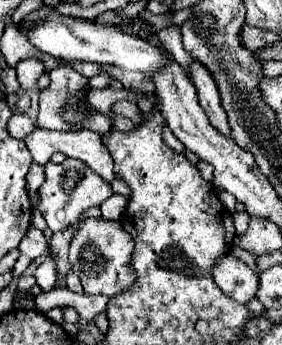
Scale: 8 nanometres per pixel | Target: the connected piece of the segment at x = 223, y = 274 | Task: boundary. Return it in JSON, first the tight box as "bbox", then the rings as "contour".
{"bbox":[214,255,258,305],"contour":[[[224,255],[214,269],[216,285],[234,301],[246,305],[250,299],[256,297],[258,291],[258,273],[252,271],[242,261],[234,259],[232,255]]]}

